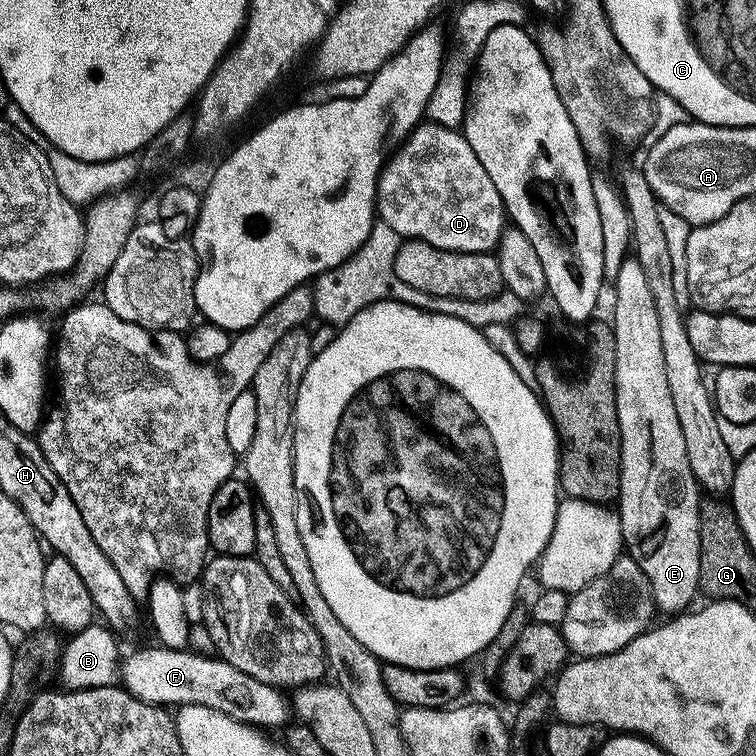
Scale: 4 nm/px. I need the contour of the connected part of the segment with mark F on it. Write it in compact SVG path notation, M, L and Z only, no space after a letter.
M161 646L132 652L129 656L127 653L122 660L122 687L125 692L147 704L206 706L261 730L283 729L293 719L293 709L289 701L288 704L284 701L285 695L279 689L250 678L250 674L242 674L242 670L230 666L224 660L210 660L206 656L192 650L173 652Z

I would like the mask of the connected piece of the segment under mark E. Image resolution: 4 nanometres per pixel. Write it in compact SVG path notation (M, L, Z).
M662 332L615 334L615 358L616 401L619 429L622 430L622 482L618 515L625 549L646 574L657 611L663 615L677 616L685 613L692 606L690 604L694 598L700 594L702 489L690 467L686 438L683 437L670 382L667 381Z

